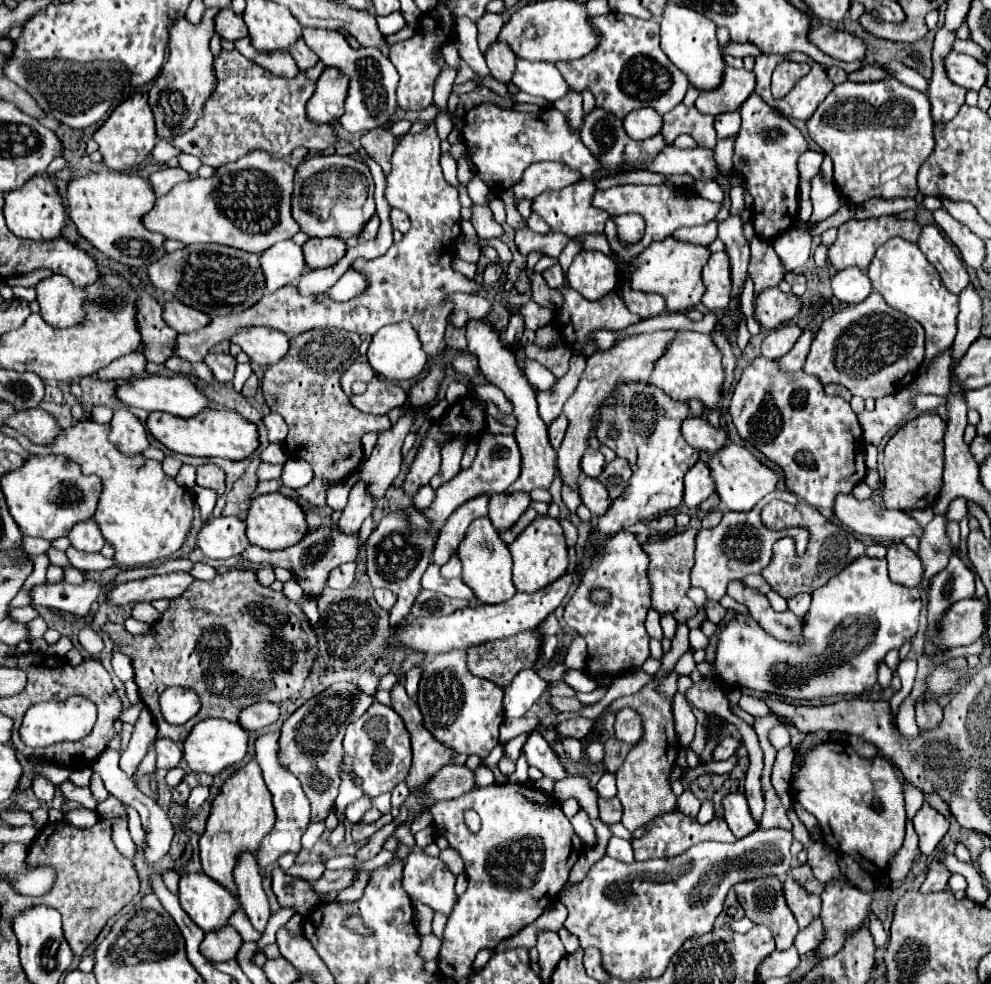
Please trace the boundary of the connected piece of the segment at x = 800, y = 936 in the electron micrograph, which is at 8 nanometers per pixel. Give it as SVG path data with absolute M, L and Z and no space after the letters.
M815 919L809 927L797 933L793 945L799 951L799 955L805 955L817 947L817 941L821 941L821 937L823 937L823 927L821 927L821 921Z

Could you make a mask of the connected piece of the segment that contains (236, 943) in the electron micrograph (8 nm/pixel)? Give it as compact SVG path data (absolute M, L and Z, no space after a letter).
M225 925L217 931L205 933L205 937L201 941L201 955L205 955L209 961L235 959L241 943L243 941L241 941L241 935L237 933L237 929L233 929L231 925Z

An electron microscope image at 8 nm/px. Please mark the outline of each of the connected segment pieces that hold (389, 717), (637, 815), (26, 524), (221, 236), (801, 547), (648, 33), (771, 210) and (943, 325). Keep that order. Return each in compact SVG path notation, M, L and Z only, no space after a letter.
M377 701L365 711L365 715L347 727L343 749L351 757L351 767L361 779L361 789L369 799L391 791L405 779L411 767L411 743L403 719L391 707L385 707Z
M679 625L677 629L677 635L673 639L673 647L669 653L663 655L661 659L661 667L655 675L653 681L649 681L641 691L637 691L635 695L629 695L629 697L619 697L615 699L607 709L611 713L617 713L625 707L631 707L633 711L637 711L643 719L643 737L641 741L629 751L629 755L625 757L623 765L617 769L617 797L619 801L623 803L623 825L629 829L629 831L635 831L639 825L647 825L651 823L651 819L655 819L657 815L663 815L667 813L669 809L673 811L675 809L675 803L677 803L677 797L673 795L671 791L671 785L667 783L667 777L675 765L675 759L677 759L677 753L681 749L679 745L679 739L677 739L677 733L675 733L675 719L673 719L673 699L659 693L657 685L669 675L671 669L675 669L679 657L689 649L689 643L687 643L687 627L685 625Z
M29 455L21 469L3 475L1 489L21 533L53 541L65 537L75 523L95 515L103 485L97 475L83 475L81 467L65 455Z
M251 151L245 159L227 163L219 167L209 179L191 179L173 187L167 195L155 201L155 207L141 219L143 227L161 233L167 239L189 243L219 243L251 253L261 253L269 249L273 243L291 239L299 229L291 217L291 191L293 191L293 167L283 159L269 159L265 151Z
M773 491L763 497L751 511L725 511L717 527L699 529L697 549L695 549L695 567L691 571L691 585L705 589L709 601L721 601L727 595L727 585L731 581L741 581L745 575L761 573L773 559L773 543L781 537L793 537L797 543L797 553L803 555L809 543L809 531L805 527L791 527L785 531L771 531L761 521L761 509L771 499L783 499L793 503L787 491Z
M607 13L589 19L599 31L599 45L577 61L559 61L555 67L565 77L571 89L583 93L591 91L595 105L623 119L629 111L651 107L659 115L669 113L681 103L689 89L689 81L659 47L659 23L655 19L637 19L633 15Z
M753 93L745 105L739 109L741 113L741 131L735 141L733 167L745 175L749 193L753 195L753 227L755 233L771 241L779 233L791 229L799 221L799 173L797 159L803 151L807 151L807 139L803 133L783 117L775 107L767 105L757 93Z
M893 237L877 249L877 253L867 269L867 275L871 279L873 289L877 293L881 293L891 307L895 307L897 311L903 311L905 315L913 317L915 321L919 321L923 325L927 341L925 341L925 363L923 363L921 371L925 371L925 365L937 353L951 347L951 343L957 335L957 313L959 313L957 295L953 295L941 283L937 269L925 259L921 249L903 237Z

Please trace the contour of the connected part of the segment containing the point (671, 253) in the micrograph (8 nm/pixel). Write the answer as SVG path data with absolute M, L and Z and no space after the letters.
M667 237L663 241L653 241L643 253L633 257L627 265L633 267L629 271L629 287L633 291L643 293L659 293L665 299L667 313L687 313L689 309L701 303L705 293L705 285L701 281L701 269L709 259L709 249L703 245L691 245Z

